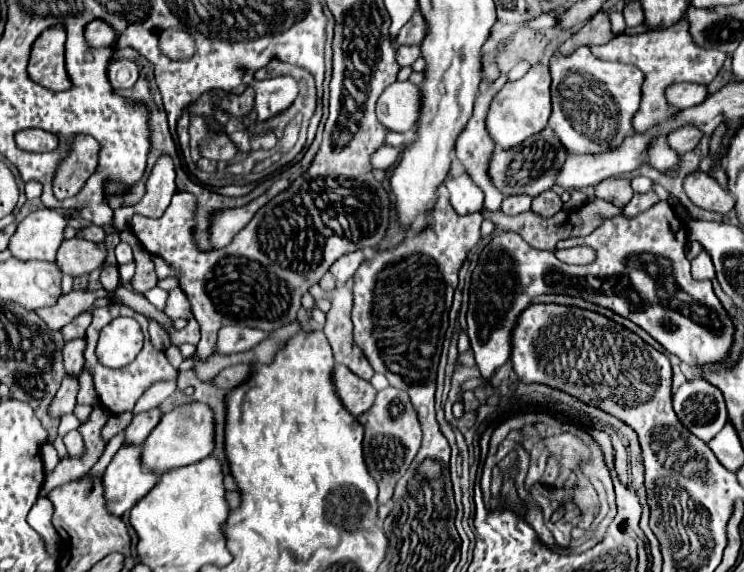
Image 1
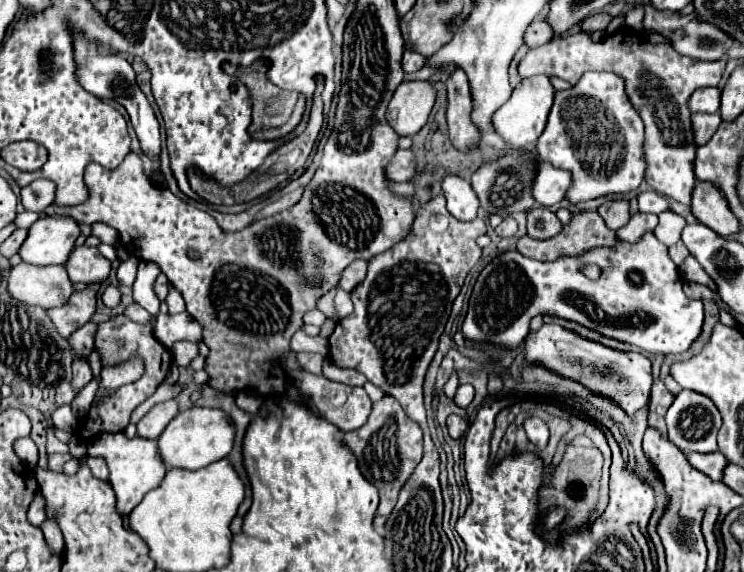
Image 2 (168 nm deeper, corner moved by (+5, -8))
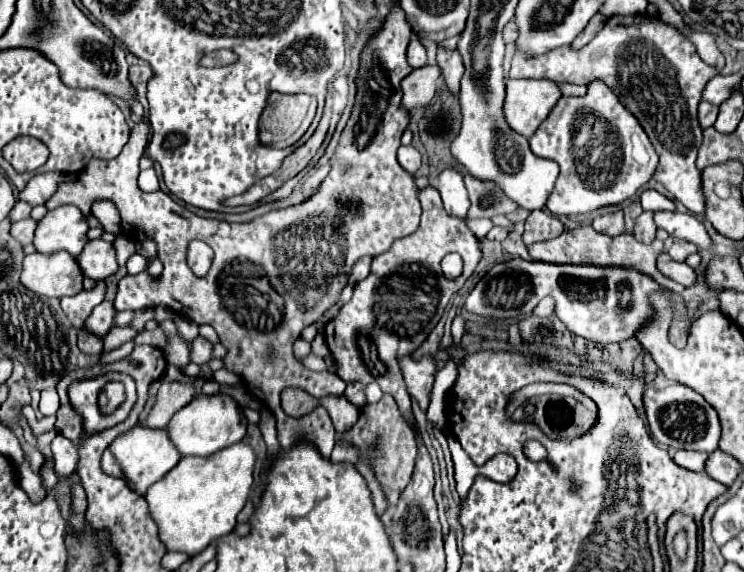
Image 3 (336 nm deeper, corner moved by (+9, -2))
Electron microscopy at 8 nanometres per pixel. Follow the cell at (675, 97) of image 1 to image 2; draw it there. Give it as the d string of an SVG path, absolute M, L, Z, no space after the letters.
M698 88L690 96L692 112L716 112L720 108L720 90L718 88Z

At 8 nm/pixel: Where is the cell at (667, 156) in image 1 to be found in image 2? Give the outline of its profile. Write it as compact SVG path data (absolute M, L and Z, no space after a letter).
M620 28L614 34L602 36L600 40L592 40L592 36L584 32L564 38L552 38L544 46L528 50L528 54L518 64L518 74L522 78L530 78L536 74L544 74L548 78L556 76L570 82L572 86L588 70L606 70L622 76L626 84L626 96L646 126L646 182L658 194L690 206L692 190L696 186L694 158L698 146L694 144L688 98L696 88L718 86L724 68L726 60L700 62L690 56L678 54L670 44L650 44L640 32L632 28Z

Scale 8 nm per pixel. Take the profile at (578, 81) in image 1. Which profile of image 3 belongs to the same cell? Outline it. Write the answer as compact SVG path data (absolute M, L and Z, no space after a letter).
M592 80L584 96L562 96L530 138L530 148L560 166L556 190L546 202L546 208L560 218L632 198L658 166L658 154L644 128L602 80Z

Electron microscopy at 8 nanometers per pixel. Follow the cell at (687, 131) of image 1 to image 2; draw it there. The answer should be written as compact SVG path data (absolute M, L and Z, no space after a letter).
M694 112L692 114L692 126L694 126L694 136L696 136L696 144L702 146L706 144L706 140L712 138L712 134L718 130L722 118L718 112L714 114L704 114L704 112Z

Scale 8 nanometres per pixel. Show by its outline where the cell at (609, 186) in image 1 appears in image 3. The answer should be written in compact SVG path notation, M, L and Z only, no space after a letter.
M616 210L616 212L610 212L610 214L598 216L598 218L594 218L592 226L594 226L594 230L598 230L602 234L618 236L618 234L624 232L624 214L622 214L622 210Z

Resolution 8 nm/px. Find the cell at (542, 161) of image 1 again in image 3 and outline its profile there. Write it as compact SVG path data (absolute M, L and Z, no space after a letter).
M466 174L464 182L472 202L468 218L492 218L496 214L510 214L518 210L518 204L512 202L494 182L482 182L472 174Z

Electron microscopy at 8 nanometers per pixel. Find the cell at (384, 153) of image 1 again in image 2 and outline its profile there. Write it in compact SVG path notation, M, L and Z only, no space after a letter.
M398 150L388 166L388 178L394 182L408 182L412 180L414 174L416 174L416 158L412 150Z

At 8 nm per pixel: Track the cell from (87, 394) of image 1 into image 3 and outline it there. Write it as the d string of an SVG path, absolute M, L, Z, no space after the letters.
M114 326L114 328L110 330L110 334L106 334L106 336L102 338L102 342L104 342L104 352L110 352L110 350L120 348L124 342L130 342L134 336L136 336L136 332L134 332L132 328Z

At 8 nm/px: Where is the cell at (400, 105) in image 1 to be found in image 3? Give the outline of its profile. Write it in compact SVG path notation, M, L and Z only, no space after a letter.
M422 66L418 70L412 70L402 80L402 108L406 112L412 112L416 106L426 106L436 94L436 80L440 76L438 66Z

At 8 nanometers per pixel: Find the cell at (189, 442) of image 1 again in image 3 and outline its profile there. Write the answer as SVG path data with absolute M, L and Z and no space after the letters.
M224 394L214 396L198 396L188 406L178 410L172 420L166 426L166 432L170 434L170 442L180 452L180 456L210 456L218 450L224 450L236 442L242 440L246 434L246 418L242 416L240 406Z

